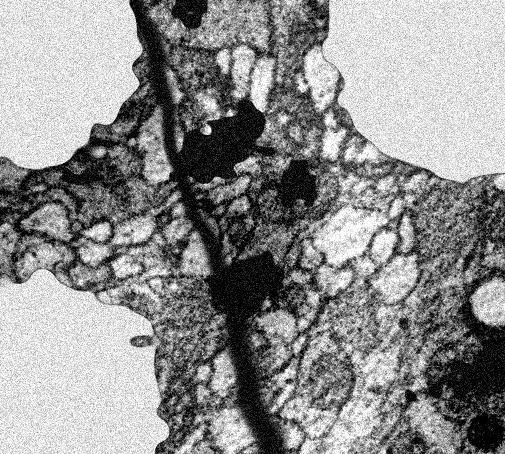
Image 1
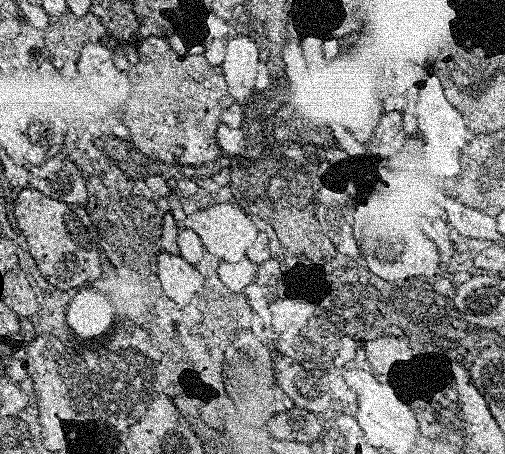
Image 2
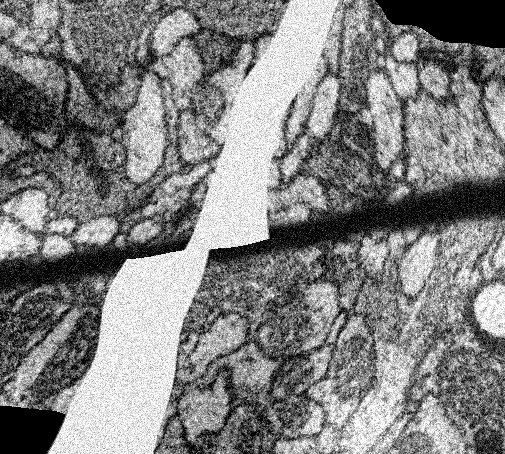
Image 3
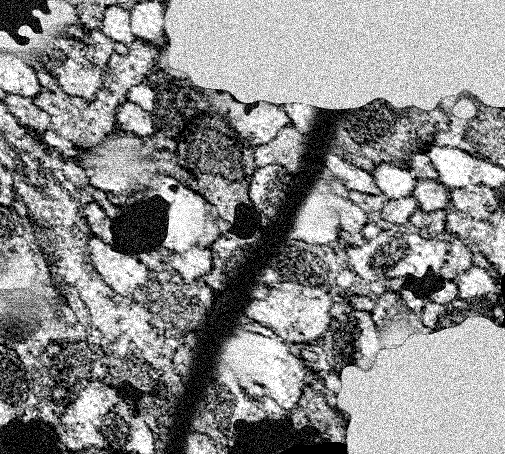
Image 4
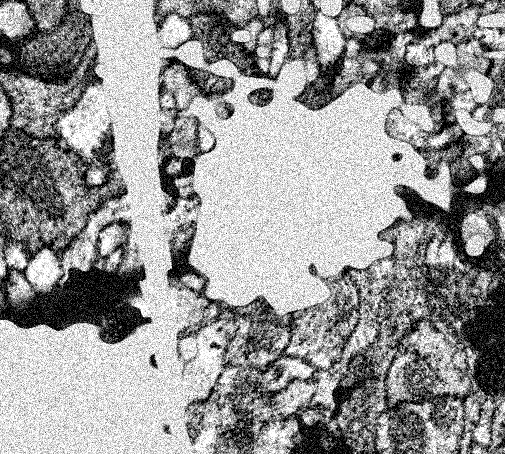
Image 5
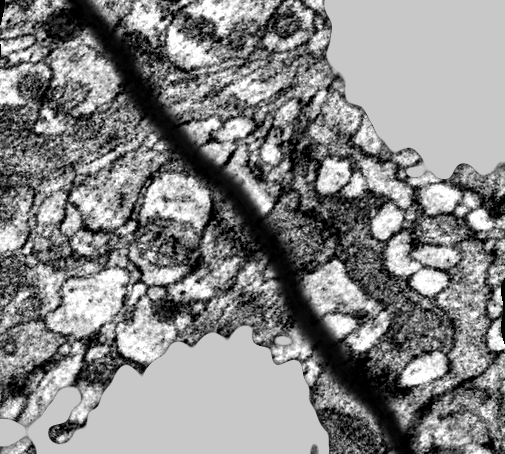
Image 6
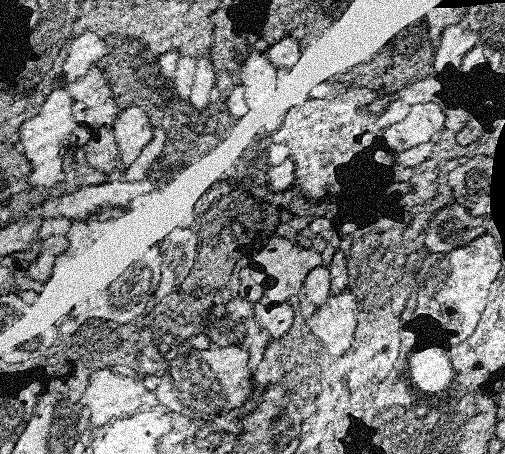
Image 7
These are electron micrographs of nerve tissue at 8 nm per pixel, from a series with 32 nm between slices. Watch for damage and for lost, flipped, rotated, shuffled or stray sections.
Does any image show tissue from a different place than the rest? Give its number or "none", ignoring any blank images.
none

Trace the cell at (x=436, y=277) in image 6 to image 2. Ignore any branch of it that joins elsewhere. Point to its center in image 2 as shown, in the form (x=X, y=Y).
(x=331, y=47)

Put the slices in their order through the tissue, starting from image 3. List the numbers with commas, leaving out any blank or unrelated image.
3, 1, 2, 7, 5, 4, 6

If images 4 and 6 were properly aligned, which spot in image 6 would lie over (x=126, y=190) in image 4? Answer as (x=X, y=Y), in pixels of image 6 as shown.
(x=261, y=160)

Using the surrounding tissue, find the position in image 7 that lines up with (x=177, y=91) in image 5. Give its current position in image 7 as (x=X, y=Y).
(x=91, y=104)

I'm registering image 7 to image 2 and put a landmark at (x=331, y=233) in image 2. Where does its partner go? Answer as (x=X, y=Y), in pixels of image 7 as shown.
(x=182, y=277)

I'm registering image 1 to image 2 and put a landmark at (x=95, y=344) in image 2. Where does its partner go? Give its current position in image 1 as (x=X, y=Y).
(x=491, y=334)

